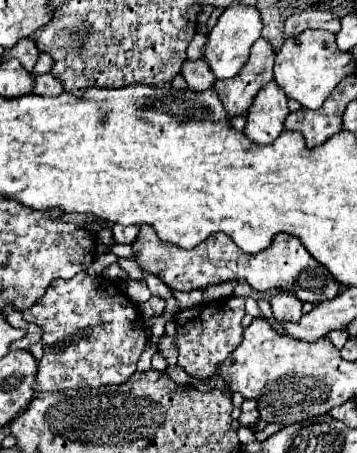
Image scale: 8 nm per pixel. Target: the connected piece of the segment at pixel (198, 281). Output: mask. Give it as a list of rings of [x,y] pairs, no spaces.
[[[142,224],[140,234],[132,242],[132,252],[134,252],[134,260],[144,272],[158,276],[166,286],[170,286],[172,290],[180,290],[180,292],[190,292],[194,288],[204,290],[208,284],[218,284],[218,282],[238,278],[238,280],[246,280],[254,290],[260,290],[260,292],[274,290],[274,288],[288,290],[288,292],[294,292],[302,302],[320,304],[322,286],[334,288],[332,290],[334,296],[338,294],[336,290],[340,288],[340,284],[332,278],[332,274],[320,262],[316,262],[316,258],[312,258],[312,254],[304,248],[302,240],[290,234],[288,236],[278,234],[272,246],[258,254],[240,252],[240,248],[222,232],[212,234],[210,238],[206,238],[192,250],[184,250],[174,244],[162,242],[154,234],[152,226]]]

